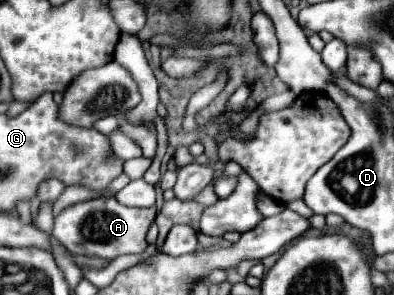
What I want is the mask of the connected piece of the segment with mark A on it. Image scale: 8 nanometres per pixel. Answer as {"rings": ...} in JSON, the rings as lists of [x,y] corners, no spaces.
{"rings":[[[95,198],[61,210],[55,218],[55,238],[71,254],[89,254],[105,260],[115,260],[121,254],[141,254],[147,248],[147,230],[153,222],[153,208],[129,208],[115,198]]]}

